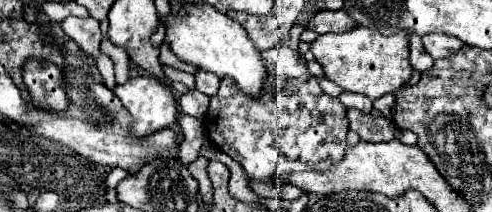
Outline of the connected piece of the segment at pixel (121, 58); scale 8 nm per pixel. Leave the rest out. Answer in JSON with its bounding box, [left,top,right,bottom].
[102,21,128,83]

